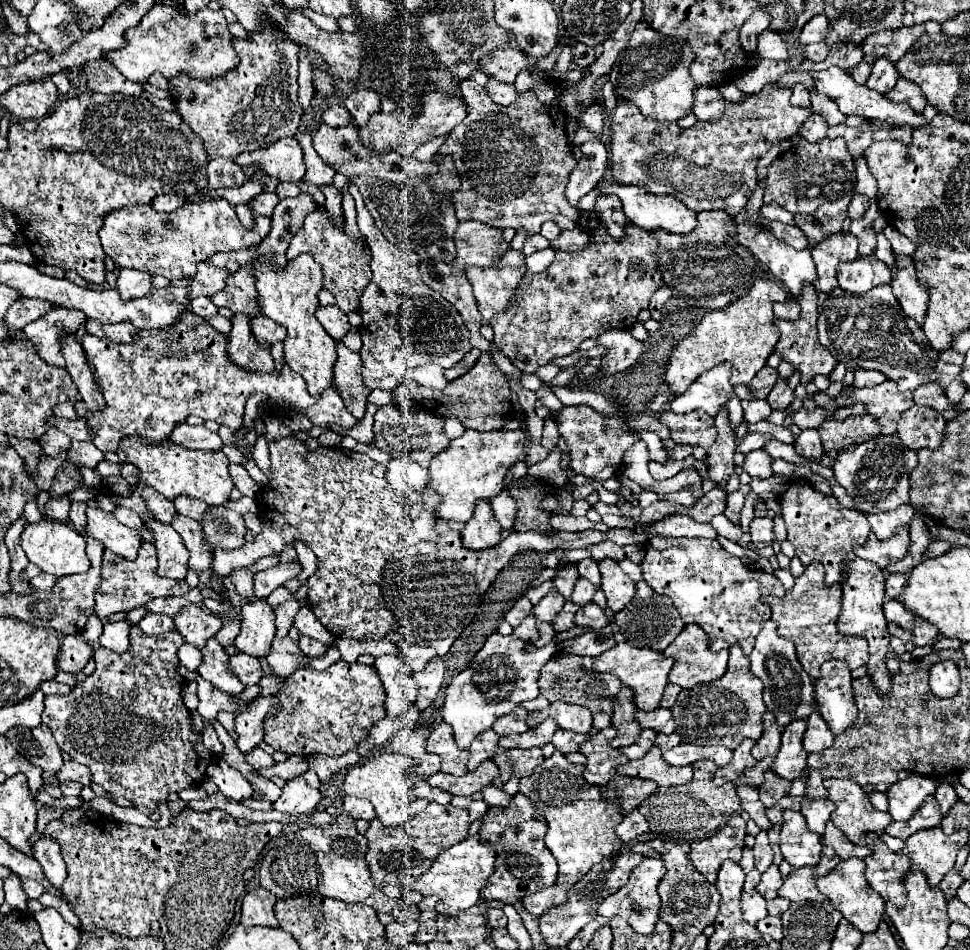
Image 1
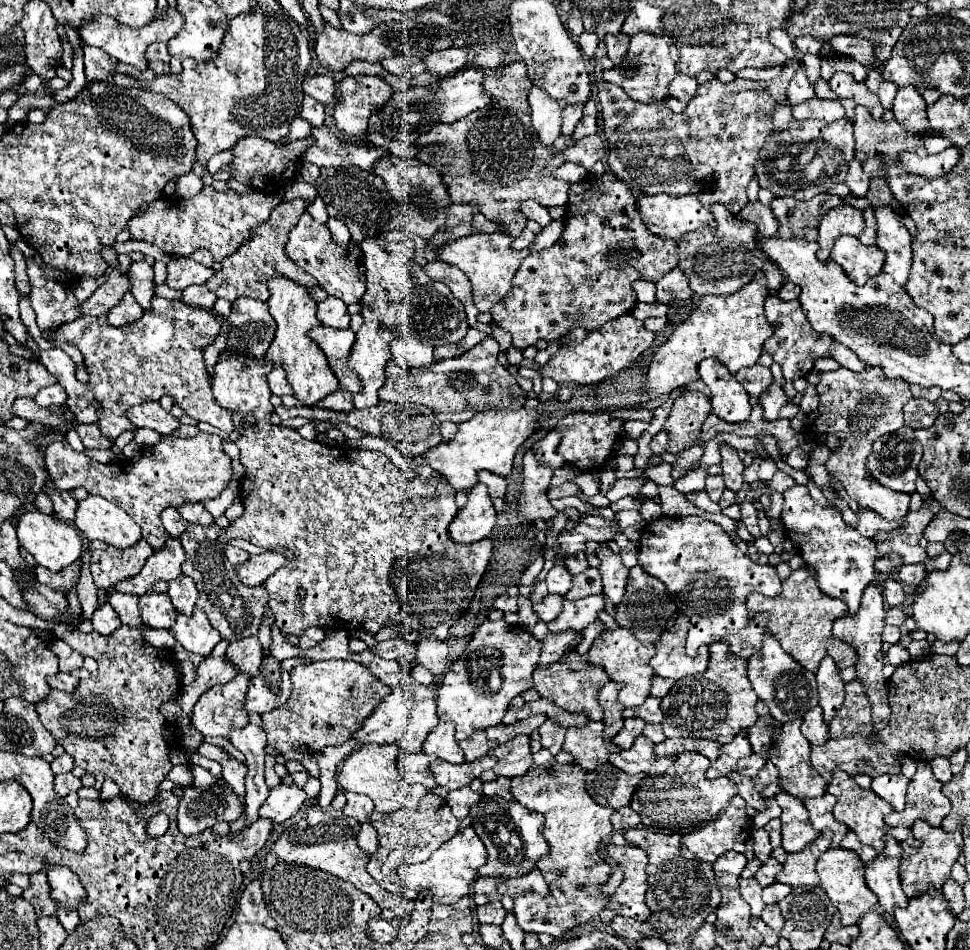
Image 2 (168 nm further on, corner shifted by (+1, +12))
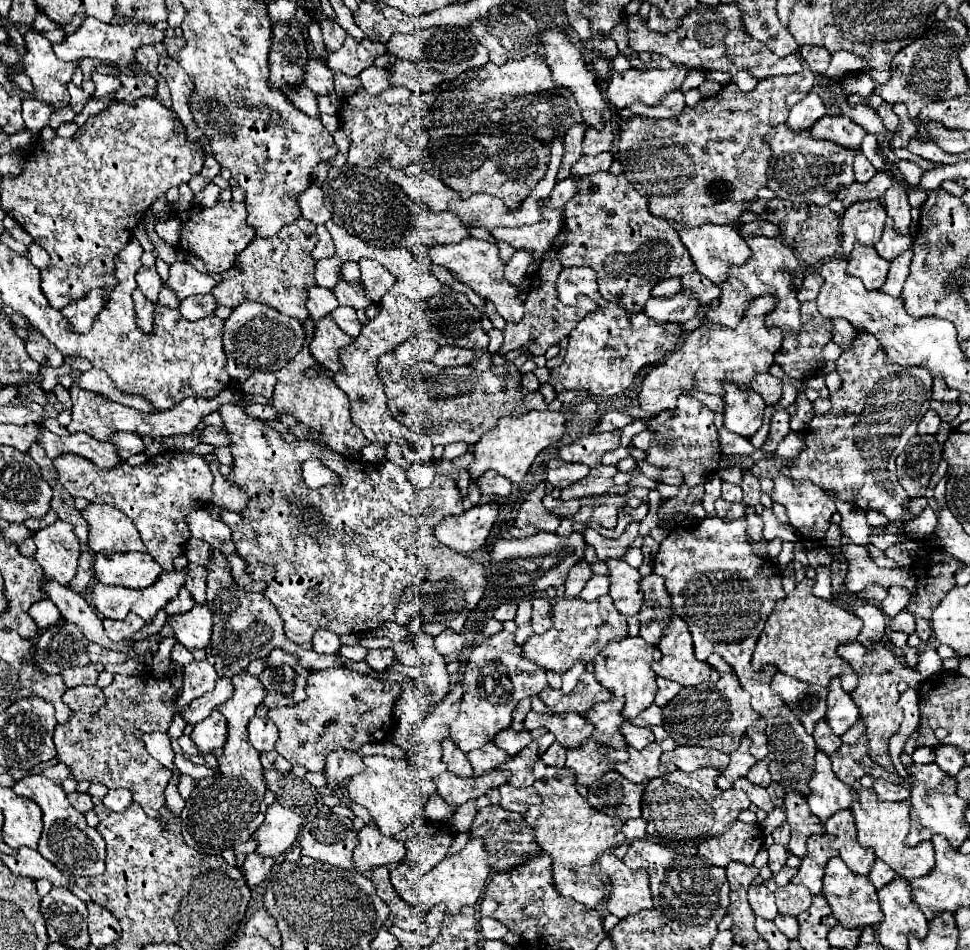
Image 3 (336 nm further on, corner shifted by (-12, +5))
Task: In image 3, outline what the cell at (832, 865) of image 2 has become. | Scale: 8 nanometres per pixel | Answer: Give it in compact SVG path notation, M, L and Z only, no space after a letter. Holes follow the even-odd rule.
M832 857L826 865L826 875L824 875L824 897L832 907L834 917L842 923L846 929L858 929L858 927L868 927L876 925L884 919L882 909L878 905L876 897L876 887L870 883L866 875L858 875L848 869L848 865L840 857Z

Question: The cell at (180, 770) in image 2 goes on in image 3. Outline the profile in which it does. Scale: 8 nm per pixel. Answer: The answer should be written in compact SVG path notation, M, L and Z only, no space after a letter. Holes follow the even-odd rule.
M168 761L166 763L166 767L168 769L172 769L172 779L170 779L170 783L168 783L168 787L166 787L166 791L164 791L164 795L166 795L166 805L172 809L172 815L174 817L179 817L182 809L185 805L185 800L178 795L178 769L174 767L174 763L172 761Z

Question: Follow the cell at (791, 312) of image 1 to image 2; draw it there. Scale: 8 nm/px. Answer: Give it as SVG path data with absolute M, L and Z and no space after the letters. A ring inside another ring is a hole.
M785 282L783 288L777 292L777 296L781 300L797 300L799 294L801 294L801 288L797 288L797 284L793 284L793 282Z

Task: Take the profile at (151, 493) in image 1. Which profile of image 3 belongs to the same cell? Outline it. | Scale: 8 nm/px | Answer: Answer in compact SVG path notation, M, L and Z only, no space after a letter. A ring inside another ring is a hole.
M190 539L184 547L184 553L190 563L198 563L202 567L210 565L210 545L206 545L202 539Z

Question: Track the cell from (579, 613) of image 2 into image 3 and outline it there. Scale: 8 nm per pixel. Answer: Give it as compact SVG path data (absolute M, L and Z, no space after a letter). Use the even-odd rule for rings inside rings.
M604 595L602 599L596 599L592 603L582 601L580 597L558 599L554 601L554 625L542 635L528 637L528 641L524 643L524 653L540 667L552 669L562 675L574 665L574 661L582 659L584 663L590 663L606 643L626 639L626 637L628 637L626 617L614 607L610 595Z

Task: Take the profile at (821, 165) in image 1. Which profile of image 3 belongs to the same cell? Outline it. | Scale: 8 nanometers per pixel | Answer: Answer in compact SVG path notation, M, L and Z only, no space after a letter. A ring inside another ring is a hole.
M780 123L778 127L774 127L766 135L766 141L772 149L772 159L768 167L768 187L776 195L780 195L780 199L828 205L842 185L854 183L852 163L860 153L858 149L848 149L826 139L814 139L808 129L792 131L788 123Z

